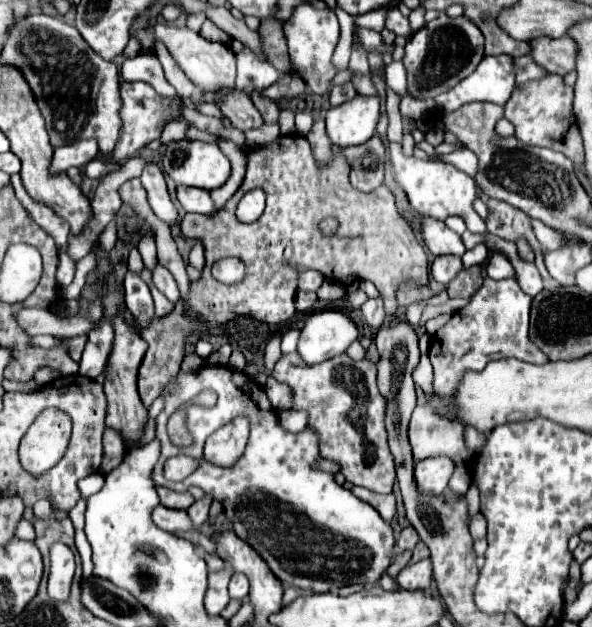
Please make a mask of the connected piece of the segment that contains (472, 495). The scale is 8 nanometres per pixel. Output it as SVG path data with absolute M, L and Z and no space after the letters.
M472 484L470 490L466 492L466 500L468 500L468 514L470 518L480 510L480 494L478 494L478 486Z

